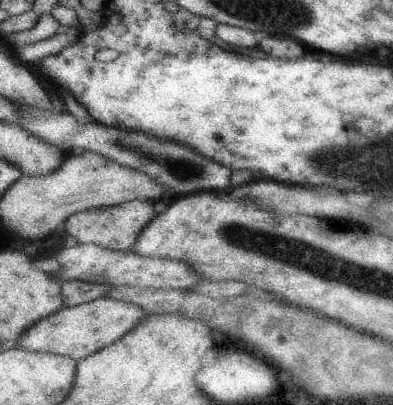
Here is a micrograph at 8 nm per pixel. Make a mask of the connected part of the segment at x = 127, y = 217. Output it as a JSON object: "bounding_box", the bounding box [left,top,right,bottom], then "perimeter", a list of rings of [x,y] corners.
{"bounding_box":[64,200,156,252],"perimeter":[[[130,200],[108,207],[97,207],[76,212],[64,220],[65,232],[79,244],[94,244],[101,248],[127,252],[131,244],[140,236],[143,226],[156,216],[150,200]]]}

